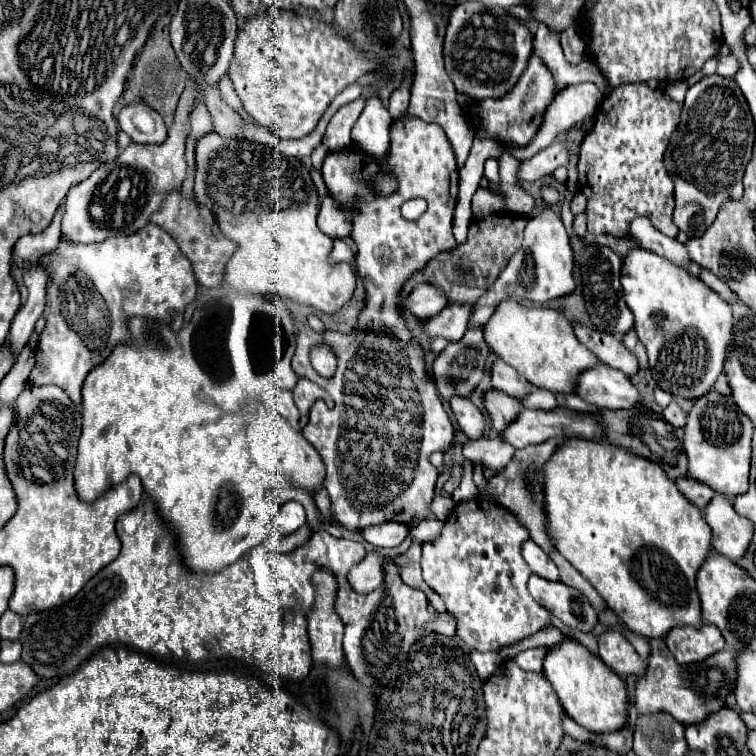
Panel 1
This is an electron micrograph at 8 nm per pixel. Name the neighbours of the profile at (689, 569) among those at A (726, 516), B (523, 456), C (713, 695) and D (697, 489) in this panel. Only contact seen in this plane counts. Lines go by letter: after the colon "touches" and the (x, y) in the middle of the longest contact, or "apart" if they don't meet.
A: touches (710, 529)
B: touches (554, 541)
C: touches (656, 638)
D: touches (687, 497)

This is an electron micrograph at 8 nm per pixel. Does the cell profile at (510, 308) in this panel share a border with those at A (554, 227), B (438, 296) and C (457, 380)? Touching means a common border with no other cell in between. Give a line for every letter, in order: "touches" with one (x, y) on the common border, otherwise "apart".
A: touches (499, 304)
B: apart
C: touches (485, 340)

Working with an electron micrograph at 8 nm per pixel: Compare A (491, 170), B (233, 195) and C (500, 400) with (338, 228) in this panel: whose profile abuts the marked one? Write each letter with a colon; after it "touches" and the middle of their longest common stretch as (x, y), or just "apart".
A: apart
B: touches (318, 225)
C: apart

